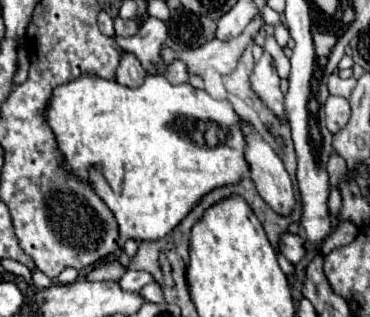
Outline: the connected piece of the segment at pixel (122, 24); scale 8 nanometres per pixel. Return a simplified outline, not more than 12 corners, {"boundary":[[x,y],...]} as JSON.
{"boundary":[[117,17],[115,33],[131,37],[137,33],[133,19]]}

